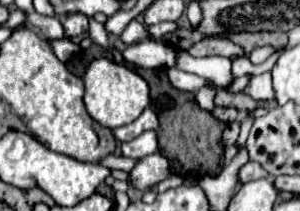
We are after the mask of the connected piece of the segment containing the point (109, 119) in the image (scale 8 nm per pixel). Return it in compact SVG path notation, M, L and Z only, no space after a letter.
M109 58L93 60L83 76L83 82L85 82L85 96L83 96L85 108L87 108L89 116L105 128L113 130L113 128L131 124L149 106L147 82L133 70L125 68L123 64L113 62Z

